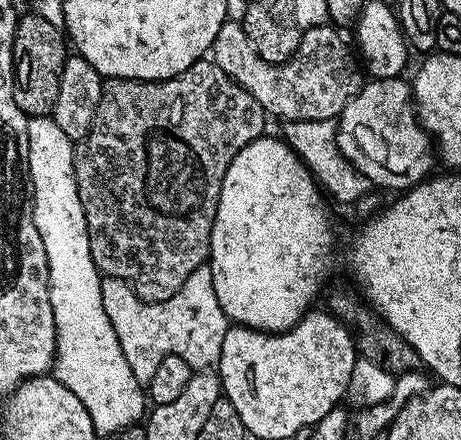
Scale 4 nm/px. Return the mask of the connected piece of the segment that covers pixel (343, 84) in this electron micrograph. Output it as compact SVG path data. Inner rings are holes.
M229 18L221 30L217 30L209 56L217 66L221 66L221 70L225 70L225 74L229 74L229 78L233 78L233 82L257 98L268 117L279 116L280 121L335 120L365 83L356 57L351 57L339 32L340 29L330 23L308 28L300 35L299 45L290 60L283 64L270 64L257 54L257 50L253 50L242 23Z

